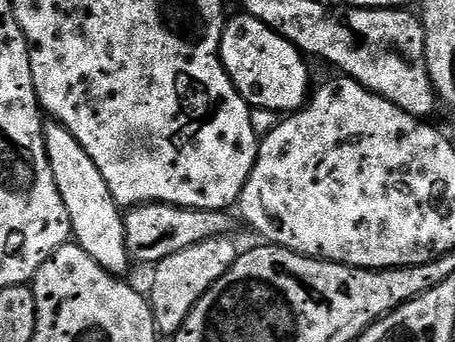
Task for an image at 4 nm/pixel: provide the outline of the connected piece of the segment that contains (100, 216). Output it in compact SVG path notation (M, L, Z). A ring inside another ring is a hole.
M52 120L45 122L45 147L47 148L47 160L51 164L51 176L55 176L55 188L59 188L59 196L63 196L63 204L71 220L72 241L81 246L83 252L87 252L87 256L95 259L107 272L125 276L129 266L131 267L131 259L127 248L123 210L111 196L111 188L107 188L107 180L103 180L99 168L95 168L95 160L91 160L91 156L83 152L83 144L79 144L79 140L75 140L75 136L67 132L67 128L63 128L58 122Z

